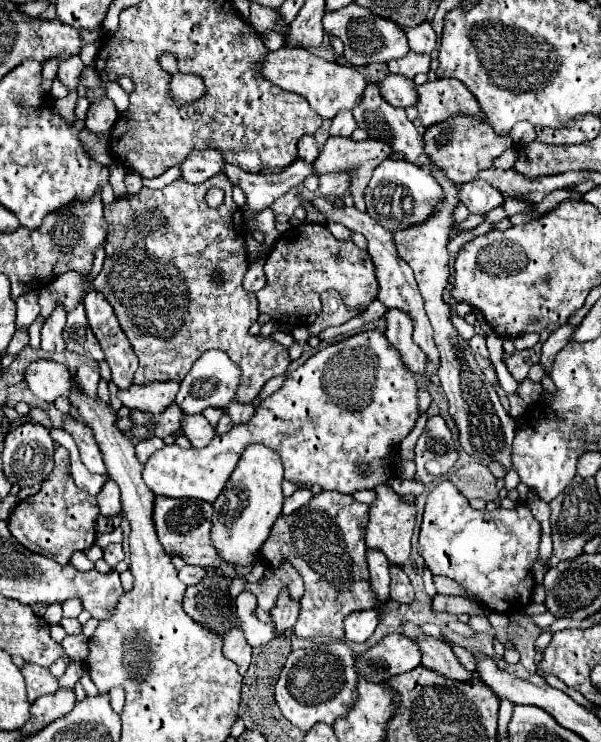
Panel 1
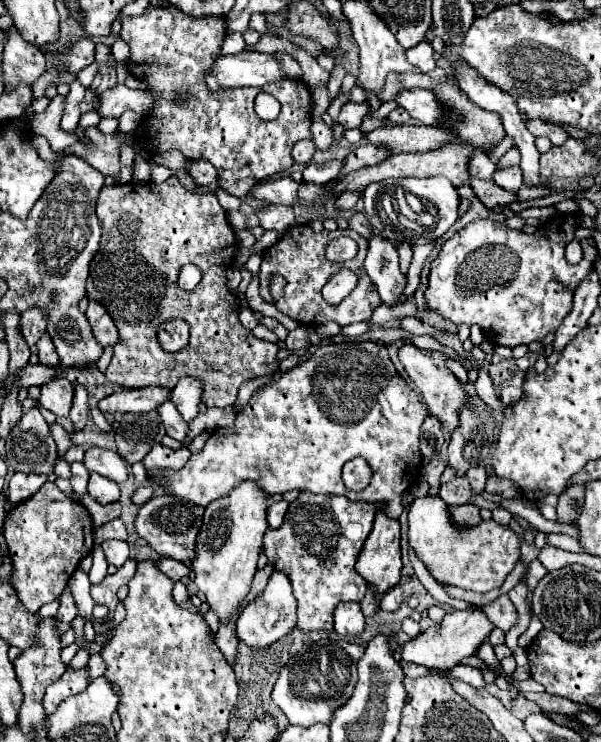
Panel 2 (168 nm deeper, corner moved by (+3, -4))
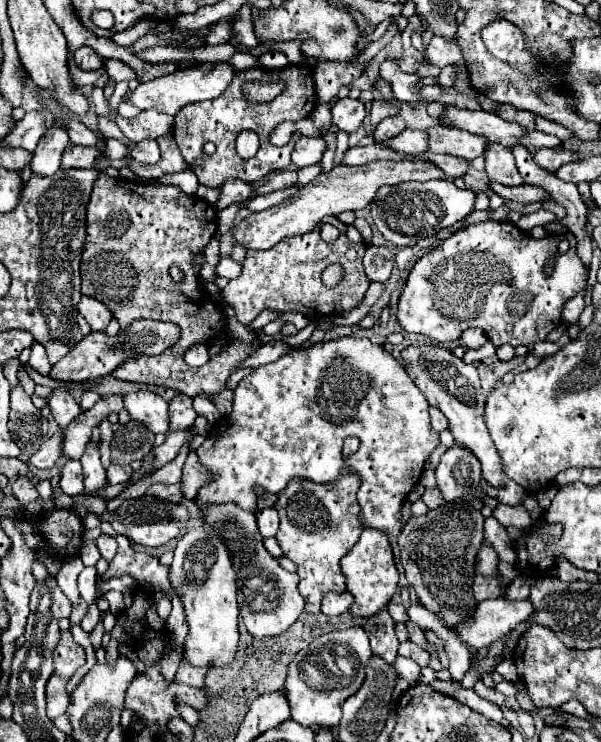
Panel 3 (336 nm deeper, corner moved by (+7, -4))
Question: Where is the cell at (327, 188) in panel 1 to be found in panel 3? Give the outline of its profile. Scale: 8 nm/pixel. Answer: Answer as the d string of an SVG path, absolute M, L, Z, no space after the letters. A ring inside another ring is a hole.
M405 129L399 137L389 139L387 145L391 145L394 151L417 155L429 149L429 137L427 131L413 131L413 129Z

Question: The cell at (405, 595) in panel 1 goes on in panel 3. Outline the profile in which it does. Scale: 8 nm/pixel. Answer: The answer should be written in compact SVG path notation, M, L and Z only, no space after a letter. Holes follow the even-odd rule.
M383 609L381 613L365 619L363 629L365 629L365 633L369 635L373 653L375 653L377 657L385 659L385 663L393 665L395 659L397 659L399 641L397 641L397 637L395 637L395 621L391 619L389 611Z

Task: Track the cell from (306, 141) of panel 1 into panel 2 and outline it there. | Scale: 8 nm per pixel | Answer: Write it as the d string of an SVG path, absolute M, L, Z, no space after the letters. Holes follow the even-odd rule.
M303 139L303 141L297 141L295 147L293 147L293 159L295 163L301 163L301 165L307 165L311 161L311 155L315 151L315 143L311 139Z

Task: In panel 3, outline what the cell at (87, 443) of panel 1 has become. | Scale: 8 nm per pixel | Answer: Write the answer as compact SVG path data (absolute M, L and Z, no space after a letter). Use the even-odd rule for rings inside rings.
M111 465L109 469L107 469L107 481L111 483L111 485L117 485L117 483L125 483L125 481L129 481L131 479L131 473L133 469L129 467L129 465Z

